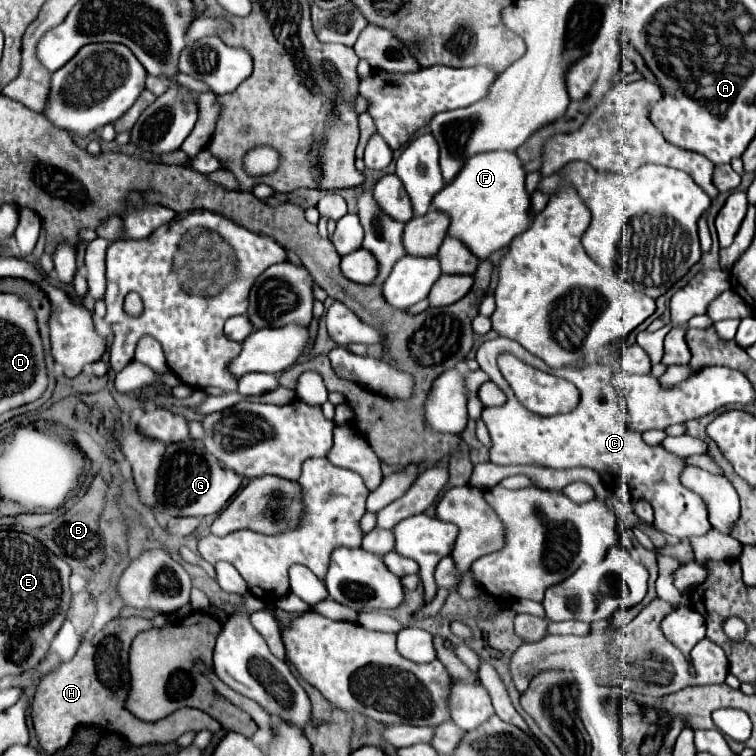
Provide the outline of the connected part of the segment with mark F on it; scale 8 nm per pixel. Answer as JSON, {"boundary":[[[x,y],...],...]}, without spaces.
{"boundary":[[[481,152],[471,156],[461,172],[453,178],[453,182],[449,182],[435,198],[433,198],[433,208],[441,210],[445,214],[449,214],[451,218],[451,226],[449,226],[449,236],[457,236],[461,238],[471,250],[473,254],[477,254],[477,258],[485,260],[489,254],[505,248],[511,244],[511,240],[519,234],[523,234],[531,224],[533,224],[533,212],[531,212],[531,196],[525,190],[525,168],[521,164],[521,160],[517,158],[515,152]]]}

